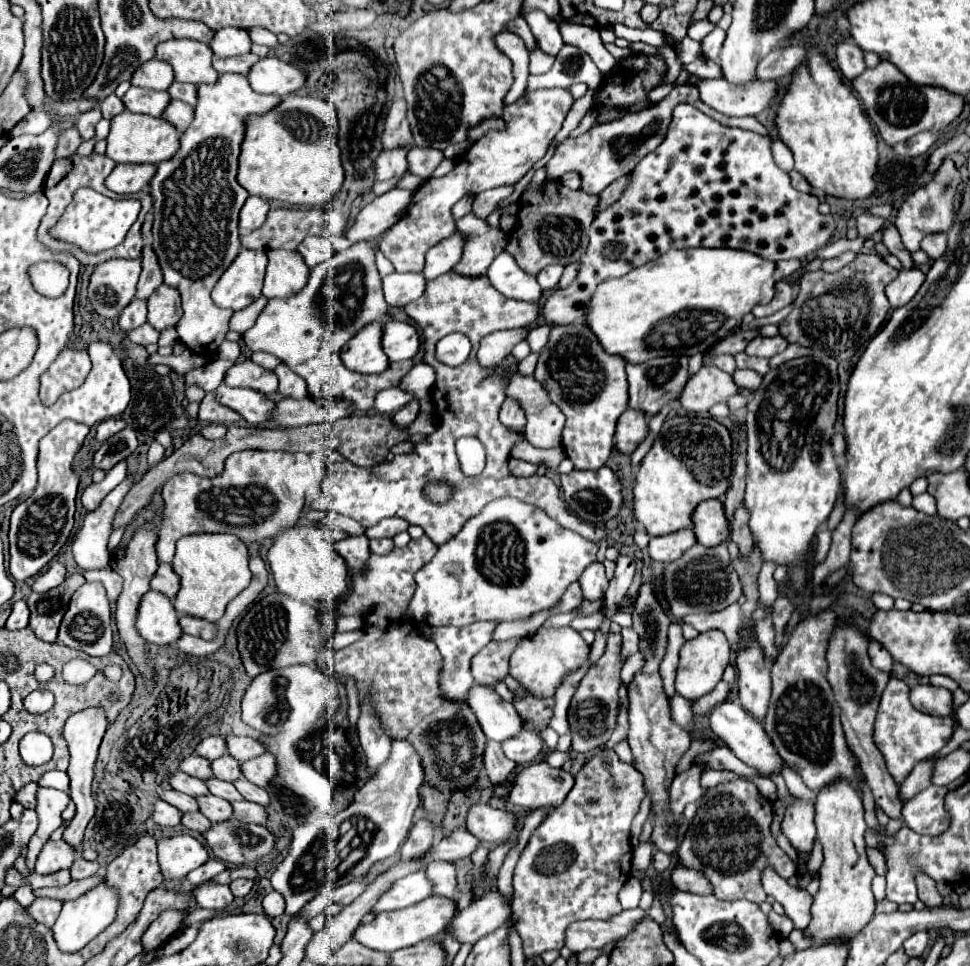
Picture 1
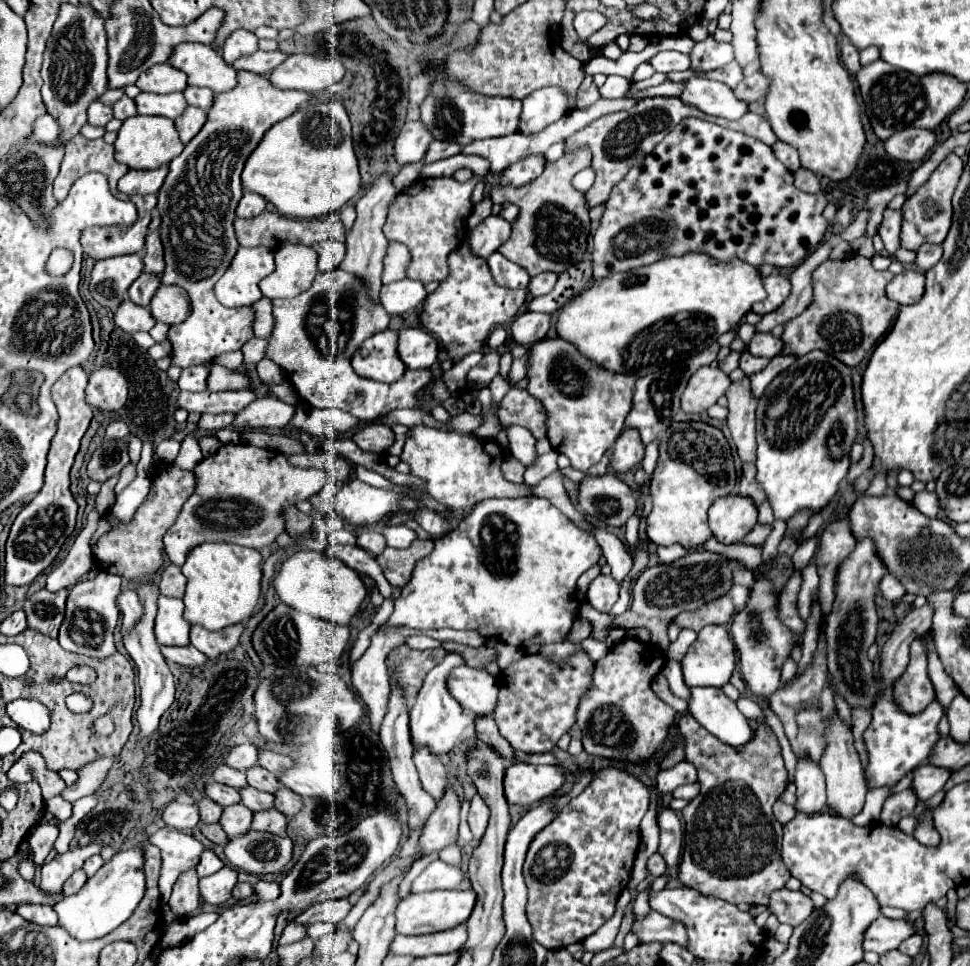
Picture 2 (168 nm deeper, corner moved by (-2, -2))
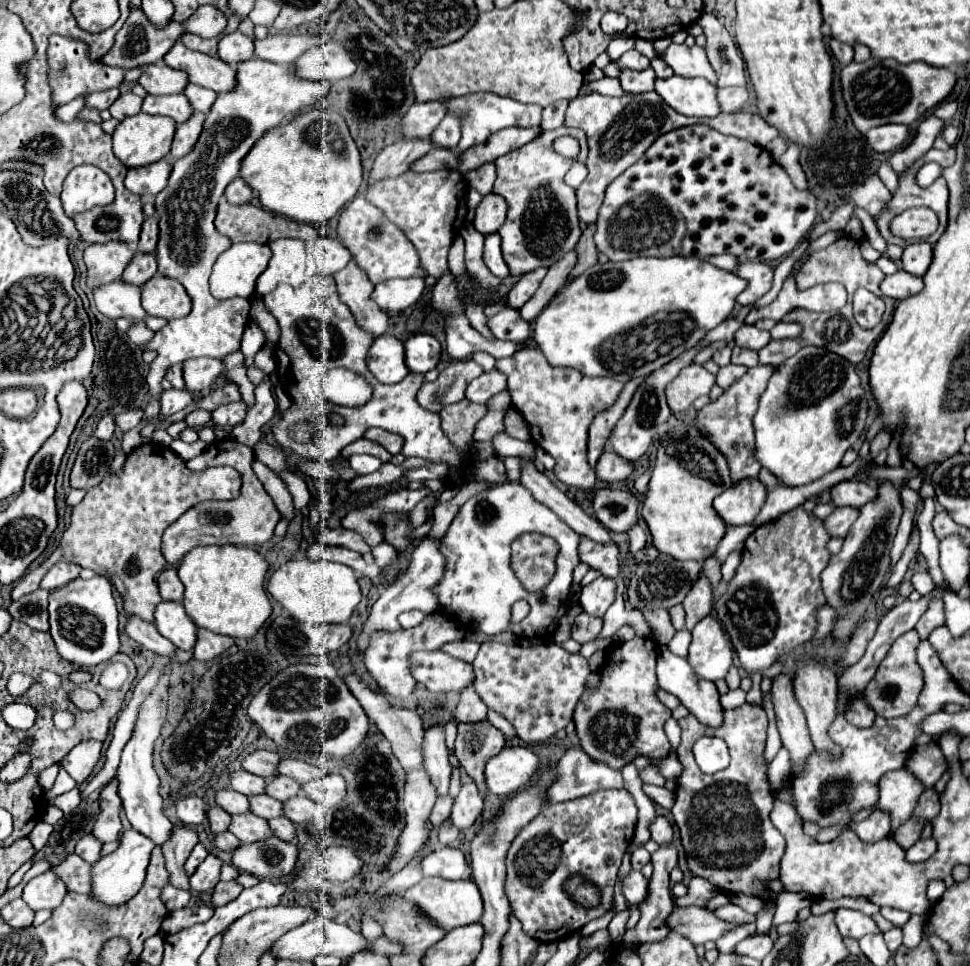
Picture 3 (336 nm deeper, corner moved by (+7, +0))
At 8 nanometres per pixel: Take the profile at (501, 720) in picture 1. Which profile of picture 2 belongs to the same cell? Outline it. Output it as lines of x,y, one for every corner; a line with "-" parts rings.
467,664
453,668
447,678
447,688
463,708
469,708
475,716
487,716
497,704
495,678
485,670
467,668

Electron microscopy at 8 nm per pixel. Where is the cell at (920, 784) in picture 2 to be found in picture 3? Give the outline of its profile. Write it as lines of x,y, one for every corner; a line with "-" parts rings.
894,770
880,778
880,800
876,808
892,816
892,828
900,826
914,812
924,784
908,770

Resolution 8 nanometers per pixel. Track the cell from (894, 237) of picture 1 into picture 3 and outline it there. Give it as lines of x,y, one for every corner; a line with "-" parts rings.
870,176
862,186
858,186
858,190
852,190
850,196
854,198
854,204
858,208
864,208
872,216
872,220
876,220
892,200
888,188
878,176

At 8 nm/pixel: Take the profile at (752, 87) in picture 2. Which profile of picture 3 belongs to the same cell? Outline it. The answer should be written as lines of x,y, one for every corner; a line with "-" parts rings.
728,86
718,90
722,112
736,112
748,102
748,90
744,86

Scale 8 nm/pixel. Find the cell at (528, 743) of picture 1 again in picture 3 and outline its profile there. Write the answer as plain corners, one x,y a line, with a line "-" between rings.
486,642
480,646
480,652
474,660
474,688
480,700
500,716
504,716
516,730
516,736
526,744
540,744
552,738
558,730
566,728
572,722
576,702
584,692
586,678
590,674
588,660
580,654
570,654
562,646
548,642
538,646
508,646
498,642

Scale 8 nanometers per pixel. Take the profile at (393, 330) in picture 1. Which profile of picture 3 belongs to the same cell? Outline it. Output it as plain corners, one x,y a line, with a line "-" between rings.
414,334
404,340
406,350
406,366
410,372
426,374
428,370
436,368
440,360
440,342
430,334

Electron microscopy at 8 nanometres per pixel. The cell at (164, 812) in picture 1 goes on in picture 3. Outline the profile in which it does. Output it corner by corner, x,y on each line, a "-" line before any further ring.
190,796
190,798
180,800
176,804
176,818
178,818
178,822
182,822
186,826
202,824
204,818
206,818
204,800
200,796

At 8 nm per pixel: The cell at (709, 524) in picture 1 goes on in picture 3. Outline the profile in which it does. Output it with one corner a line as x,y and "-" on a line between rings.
742,480
714,498
714,510
726,526
752,524
766,500
766,488
760,480

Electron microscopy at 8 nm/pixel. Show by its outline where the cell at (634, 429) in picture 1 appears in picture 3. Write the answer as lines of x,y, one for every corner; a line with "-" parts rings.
606,450
596,464
596,476
608,484
626,482
632,470
634,470
634,462
626,462
626,458
618,456
612,450

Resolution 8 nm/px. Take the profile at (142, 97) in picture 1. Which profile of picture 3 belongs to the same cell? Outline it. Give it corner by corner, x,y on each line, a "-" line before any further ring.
170,94
170,96
146,96
142,104
142,112
146,114
162,114
176,120
176,124
184,122
192,114
192,106
184,94

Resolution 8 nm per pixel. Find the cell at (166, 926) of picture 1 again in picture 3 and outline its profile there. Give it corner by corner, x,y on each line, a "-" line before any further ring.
174,828
170,842
166,842
166,846
162,846
166,870
170,874
170,884
180,890
190,890
184,864
196,844
198,844
198,836
190,828

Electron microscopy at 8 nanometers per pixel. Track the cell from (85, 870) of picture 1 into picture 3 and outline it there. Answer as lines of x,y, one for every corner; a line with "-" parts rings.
86,834
86,836
82,836
80,842
76,844
76,854
78,854
82,860
86,860
88,864
94,864
94,862
98,862
98,858
100,858
100,848
102,848
102,844
100,844
92,834

